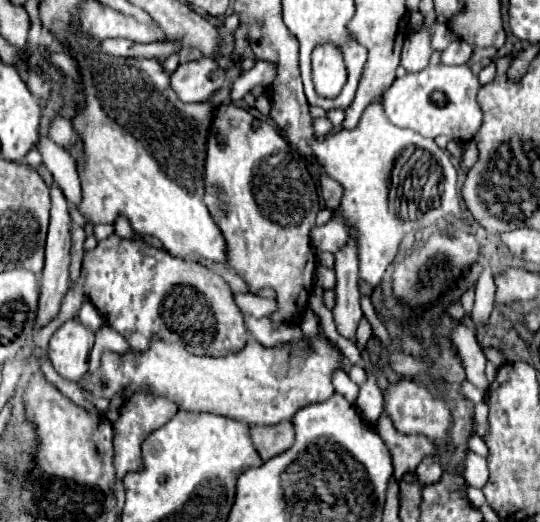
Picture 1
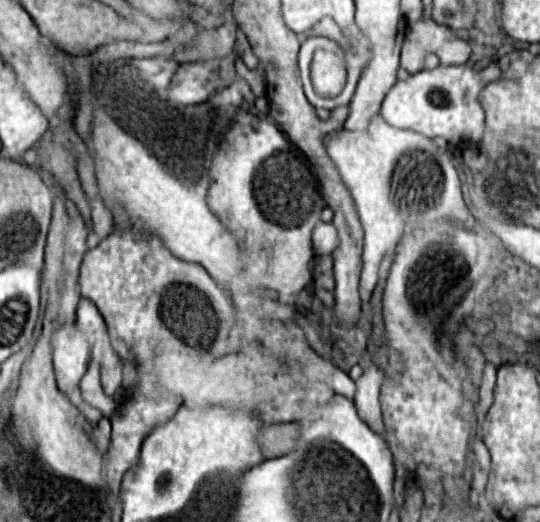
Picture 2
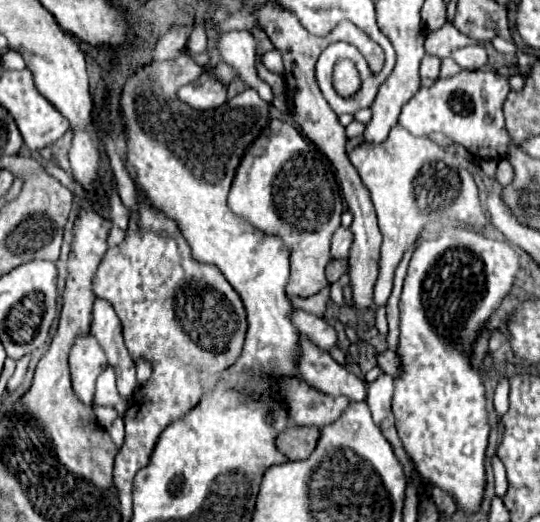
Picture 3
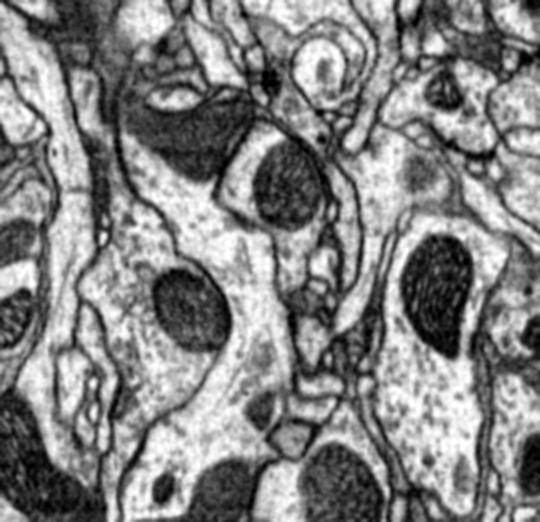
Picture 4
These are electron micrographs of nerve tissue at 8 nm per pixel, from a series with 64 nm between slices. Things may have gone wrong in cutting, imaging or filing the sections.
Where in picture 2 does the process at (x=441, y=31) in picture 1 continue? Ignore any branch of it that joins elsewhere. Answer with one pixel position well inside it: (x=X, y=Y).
(x=428, y=33)

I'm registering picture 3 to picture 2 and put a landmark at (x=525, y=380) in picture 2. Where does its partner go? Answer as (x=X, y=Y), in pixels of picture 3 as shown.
(x=539, y=389)

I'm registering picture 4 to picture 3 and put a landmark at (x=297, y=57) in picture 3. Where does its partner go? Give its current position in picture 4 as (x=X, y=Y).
(x=276, y=53)

